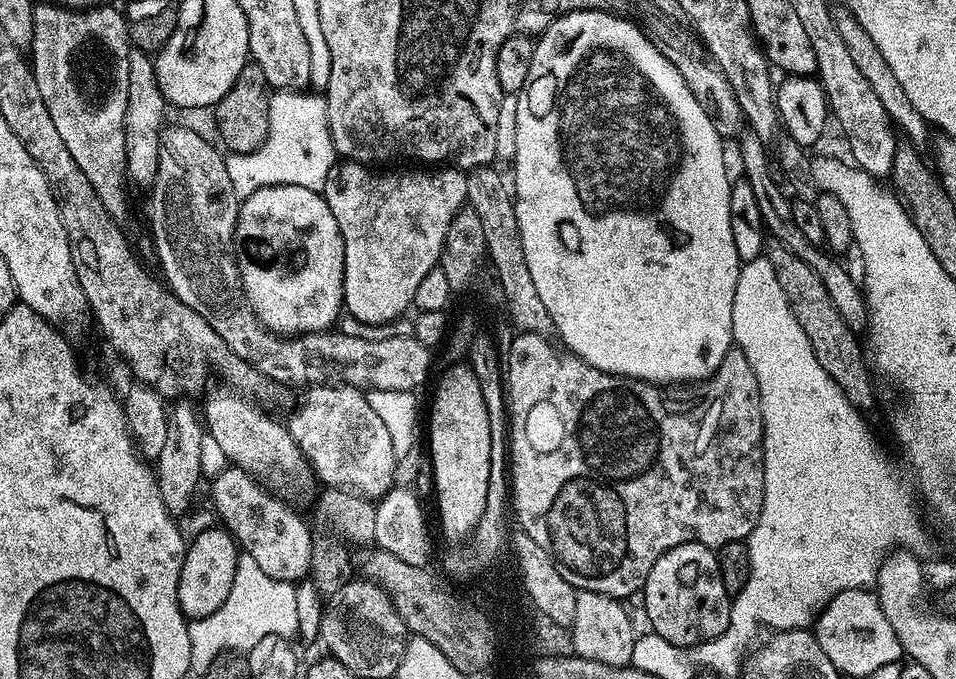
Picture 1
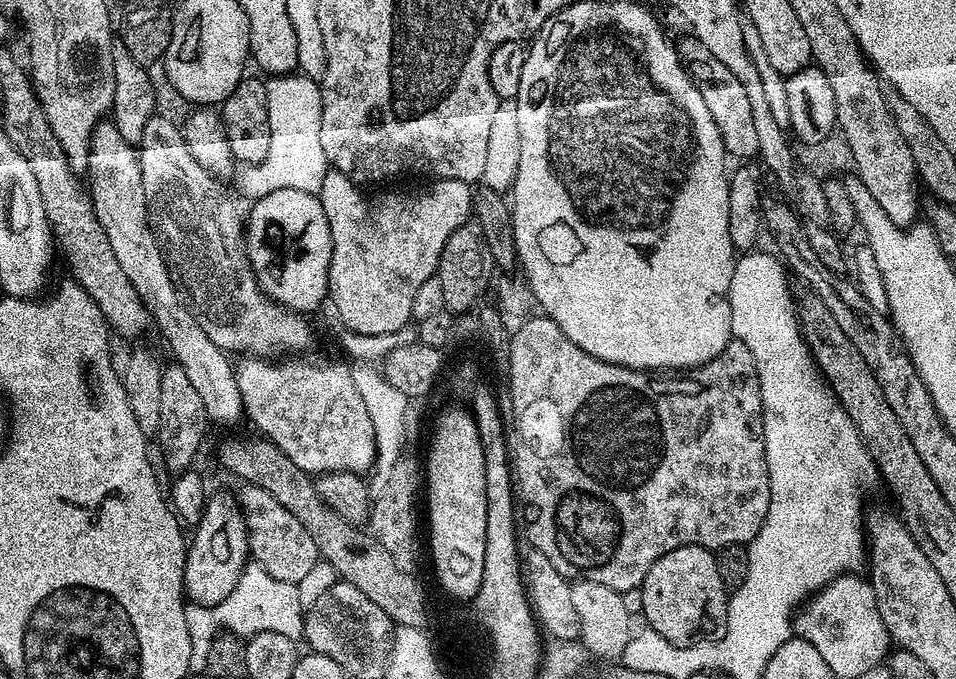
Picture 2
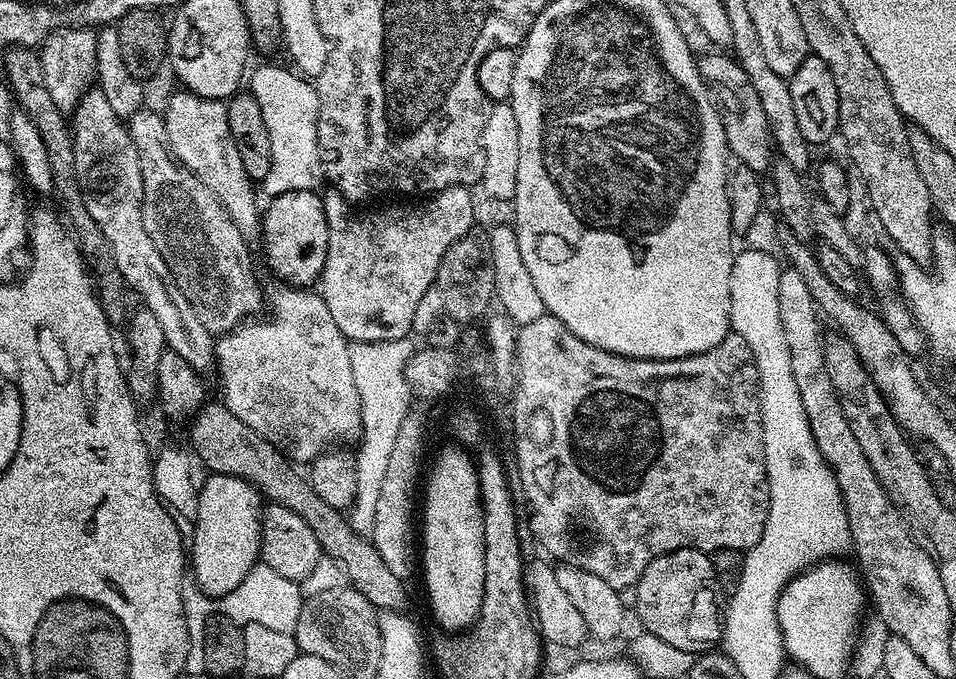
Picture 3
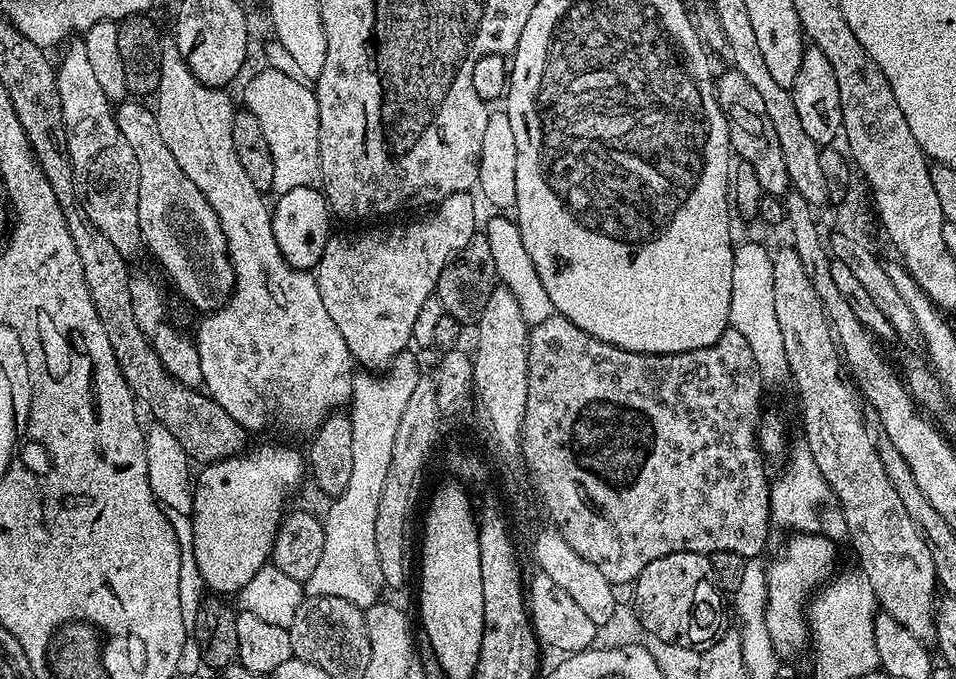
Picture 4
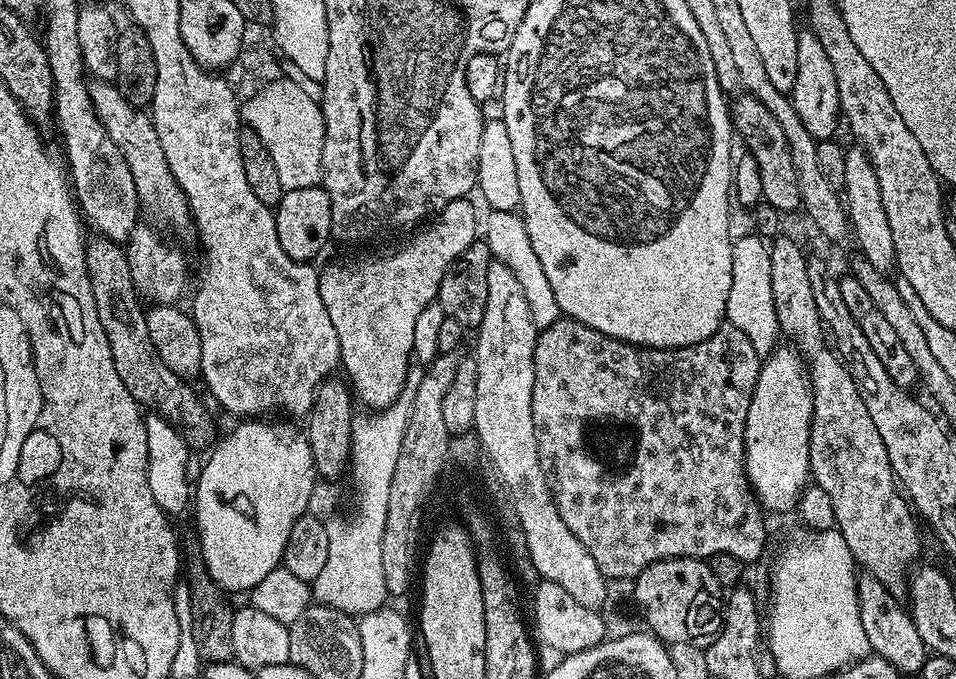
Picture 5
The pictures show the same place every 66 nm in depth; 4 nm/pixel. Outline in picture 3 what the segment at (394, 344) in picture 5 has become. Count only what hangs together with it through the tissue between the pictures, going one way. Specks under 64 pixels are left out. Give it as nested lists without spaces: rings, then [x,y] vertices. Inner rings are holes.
[[[329,187],[328,193],[323,193],[324,213],[328,219],[328,249],[326,250],[326,262],[324,268],[320,272],[318,281],[318,291],[321,298],[326,302],[326,307],[330,309],[330,315],[334,318],[338,330],[342,330],[344,337],[350,342],[357,344],[374,344],[383,340],[393,340],[394,338],[402,338],[412,332],[412,323],[414,322],[414,306],[418,306],[418,302],[422,299],[422,294],[426,294],[426,290],[434,287],[436,275],[438,274],[438,266],[442,262],[442,254],[446,254],[446,250],[450,250],[450,246],[460,236],[466,235],[472,231],[476,220],[476,204],[472,201],[472,196],[467,187],[463,188],[447,188],[441,192],[429,195],[421,204],[412,204],[416,202],[396,202],[393,208],[380,208],[377,212],[360,212],[364,210],[352,210],[356,212],[348,212],[350,209],[349,201],[344,199],[344,195],[337,188]]]

